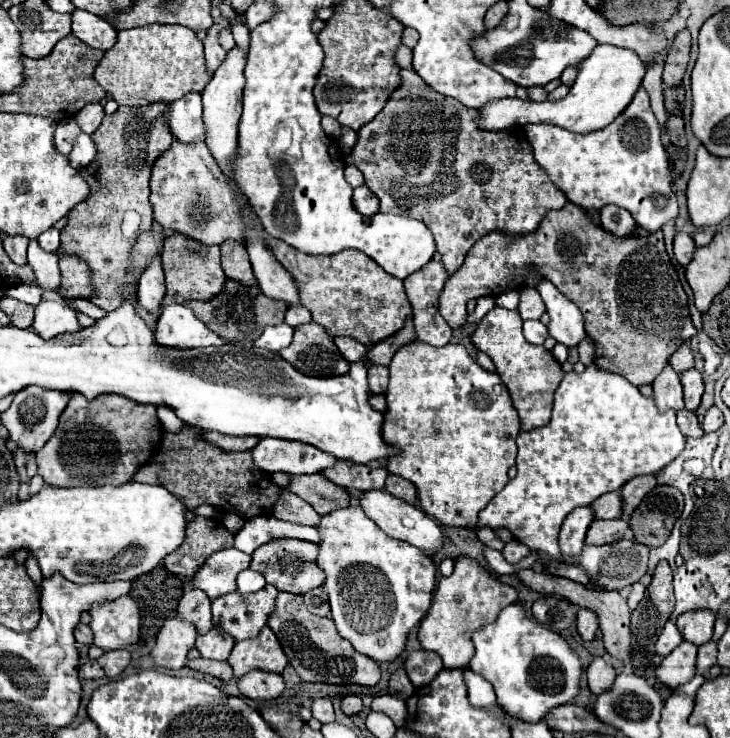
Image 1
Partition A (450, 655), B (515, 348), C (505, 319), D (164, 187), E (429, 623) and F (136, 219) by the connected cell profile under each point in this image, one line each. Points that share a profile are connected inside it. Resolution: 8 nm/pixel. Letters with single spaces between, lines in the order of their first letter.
A E
B C
D
F

